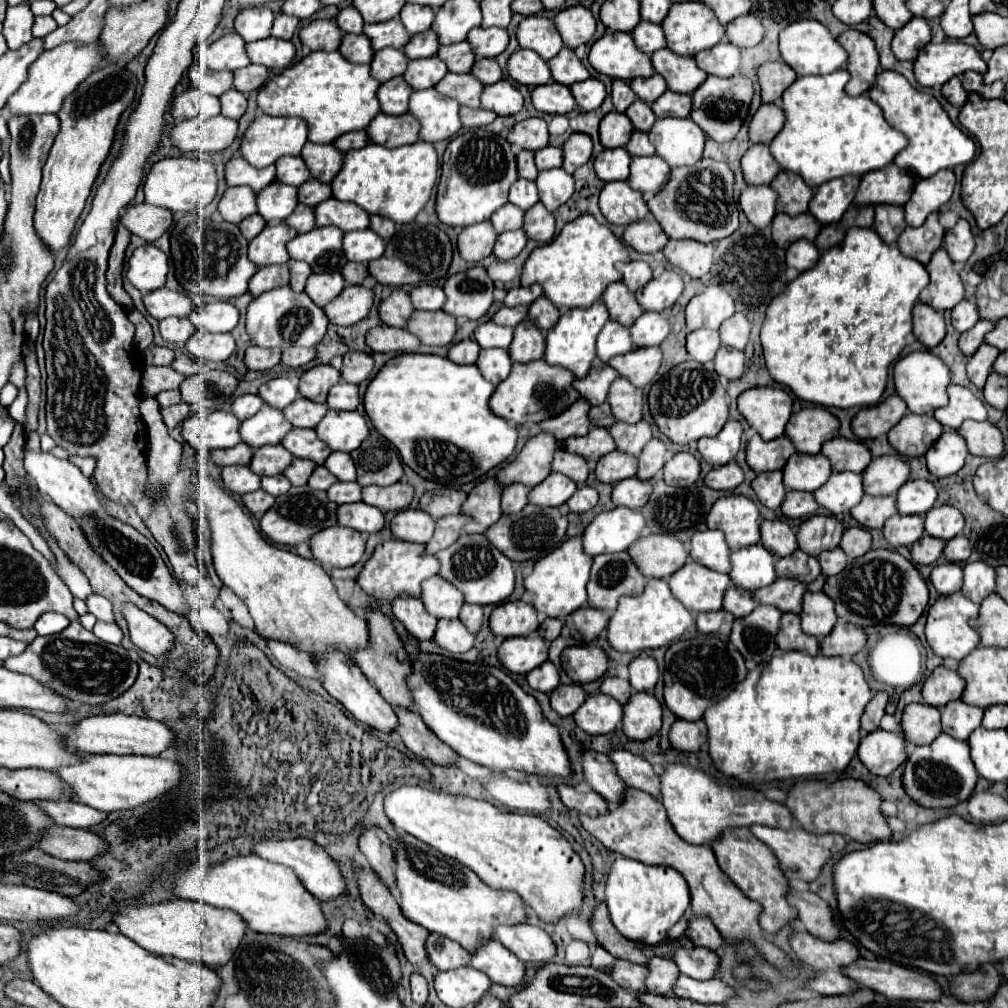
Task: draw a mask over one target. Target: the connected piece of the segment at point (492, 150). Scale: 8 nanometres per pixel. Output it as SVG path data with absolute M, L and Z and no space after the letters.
M465 129L445 151L441 165L435 211L441 223L449 227L467 227L487 221L495 209L507 203L507 191L517 181L517 163L507 139L485 129Z

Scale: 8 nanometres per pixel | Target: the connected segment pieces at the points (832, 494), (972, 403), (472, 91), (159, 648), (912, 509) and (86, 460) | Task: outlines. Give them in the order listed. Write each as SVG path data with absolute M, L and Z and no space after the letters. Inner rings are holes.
M843 471L843 473L833 473L825 485L821 485L813 497L815 501L825 507L831 515L847 513L851 507L855 507L861 497L863 497L863 483L861 475Z
M949 385L947 395L949 395L949 403L935 411L935 419L941 425L959 429L959 425L965 419L973 419L973 421L985 421L987 419L987 411L985 411L983 401L977 399L967 387Z
M447 73L437 85L435 89L441 95L447 95L451 99L455 99L459 105L471 107L471 109L479 109L481 107L481 91L483 91L483 83L479 83L479 79L475 79L473 75L465 73Z
M123 603L121 613L127 619L131 641L141 651L151 653L153 657L161 657L175 645L175 635L133 603Z
M907 481L897 491L897 513L899 515L925 515L937 499L937 489L931 481Z
M69 457L69 461L71 461L73 465L77 465L85 477L91 477L91 475L93 475L95 461L93 461L91 457Z

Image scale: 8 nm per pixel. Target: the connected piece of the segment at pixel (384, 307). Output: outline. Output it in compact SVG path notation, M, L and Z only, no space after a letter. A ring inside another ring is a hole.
M395 289L387 299L379 305L379 319L389 327L405 327L409 315L415 309L411 307L411 299L405 291Z

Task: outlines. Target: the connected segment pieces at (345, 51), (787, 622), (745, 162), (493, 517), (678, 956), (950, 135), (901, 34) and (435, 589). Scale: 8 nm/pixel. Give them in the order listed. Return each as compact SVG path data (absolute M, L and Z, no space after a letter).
M343 35L341 45L339 45L339 53L351 61L351 63L371 63L373 59L373 49L371 43L367 39L367 35Z
M785 613L781 617L781 625L775 635L775 643L777 643L777 649L781 649L781 651L803 651L809 655L821 653L819 639L805 635L801 631L801 621L799 621L799 615L795 615L795 613Z
M751 145L741 159L741 171L747 185L769 185L781 167L767 145Z
M485 479L475 485L461 507L461 511L471 517L471 523L465 525L467 533L485 533L485 529L501 517L501 491L495 479Z
M677 947L673 959L675 959L675 963L683 975L697 979L697 981L713 979L717 969L719 969L717 953L709 951L705 947L693 947L693 949Z
M879 71L875 85L867 91L885 115L885 121L907 137L907 147L895 157L895 165L909 171L915 179L927 179L941 169L953 169L959 163L971 163L975 157L975 143L959 127L951 123L939 101L909 85L909 81L895 71Z
M913 17L905 27L901 27L891 43L893 55L899 61L915 61L919 49L931 41L931 27L923 17Z
M439 575L429 577L421 583L421 601L425 611L437 619L455 619L461 611L463 593L457 587L451 587Z

